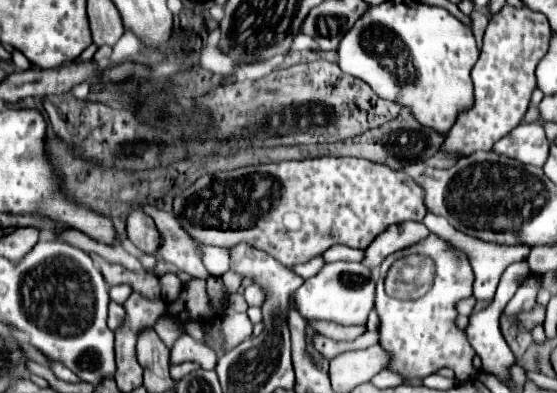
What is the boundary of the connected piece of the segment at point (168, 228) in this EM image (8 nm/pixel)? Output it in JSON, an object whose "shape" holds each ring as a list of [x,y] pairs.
{"shape":[[[140,205],[140,209],[150,215],[160,231],[160,247],[156,251],[158,261],[166,261],[176,265],[180,271],[186,271],[192,277],[206,279],[208,271],[204,269],[198,251],[196,241],[166,213],[164,209],[158,209],[156,205]]]}

